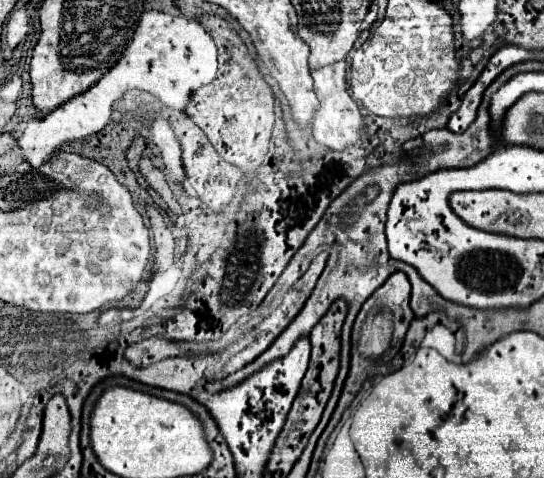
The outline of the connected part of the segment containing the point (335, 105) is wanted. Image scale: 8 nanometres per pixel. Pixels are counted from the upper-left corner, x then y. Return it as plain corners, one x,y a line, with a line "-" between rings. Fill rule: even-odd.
337,61
333,65
325,65
325,67
311,71
313,81
315,81
315,95
319,99
319,107
311,121
313,137
317,143
321,143
333,151
343,151
347,145
355,143
361,137
361,129
363,129
363,119
361,119
359,107
347,91
347,79
345,79
347,71
345,69
347,69
345,61

